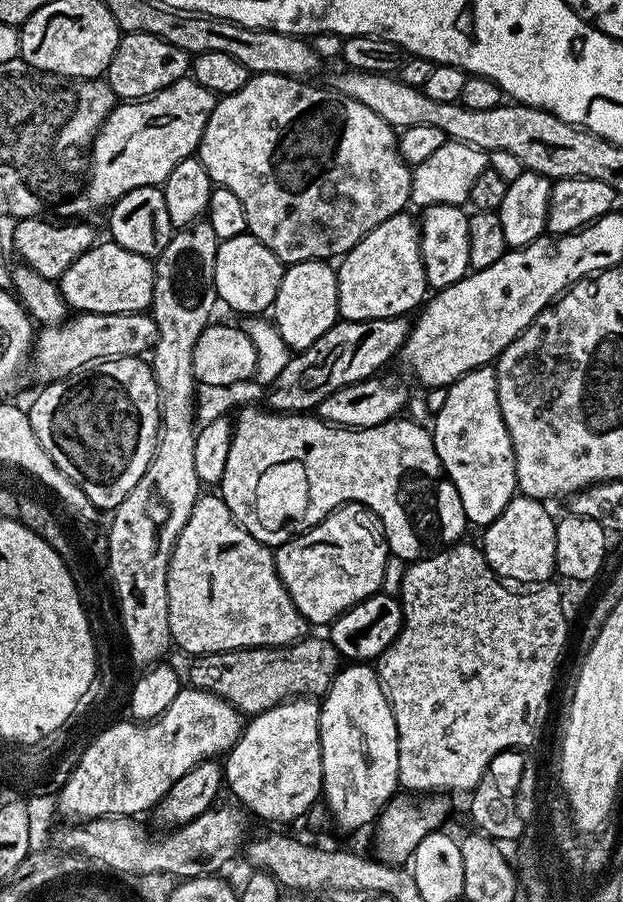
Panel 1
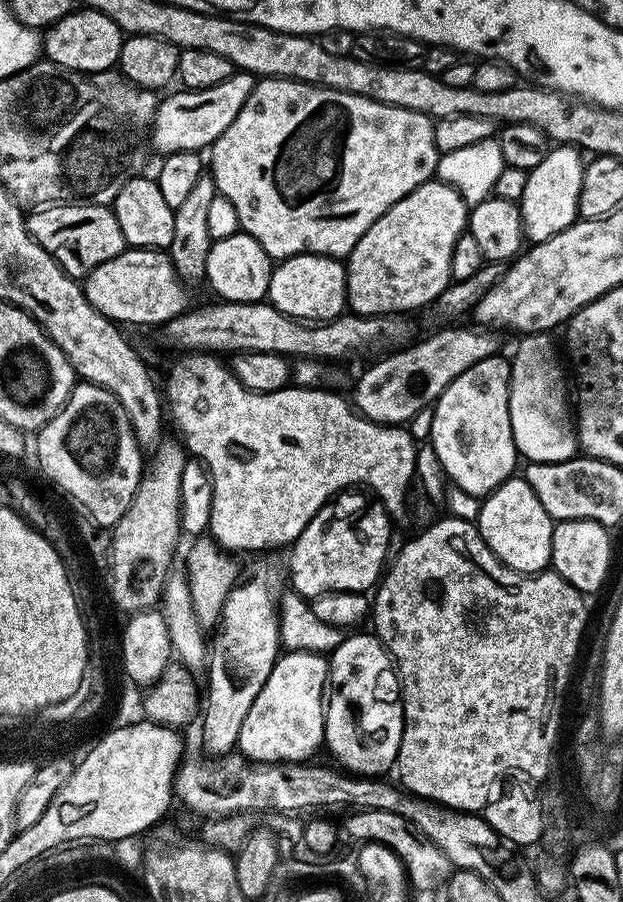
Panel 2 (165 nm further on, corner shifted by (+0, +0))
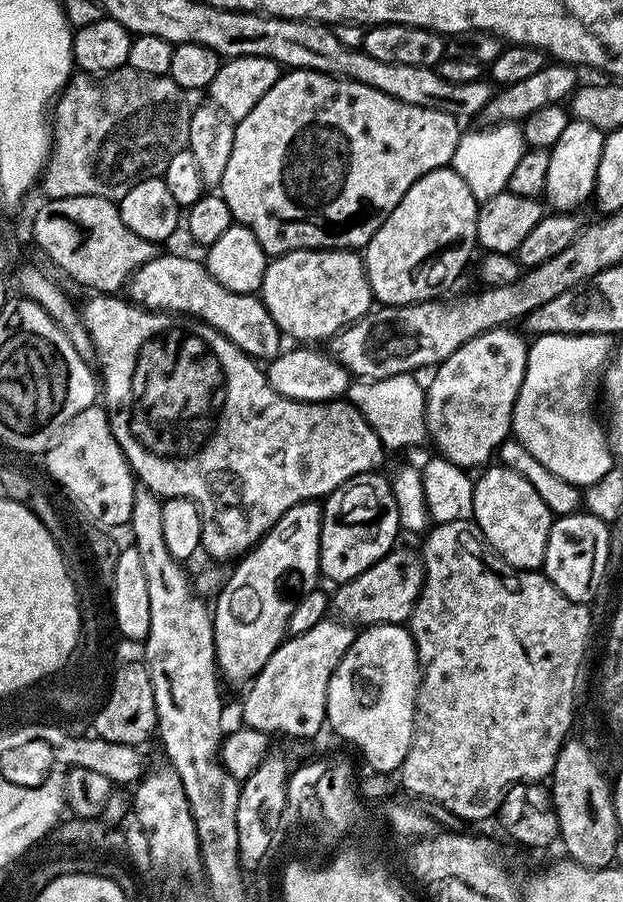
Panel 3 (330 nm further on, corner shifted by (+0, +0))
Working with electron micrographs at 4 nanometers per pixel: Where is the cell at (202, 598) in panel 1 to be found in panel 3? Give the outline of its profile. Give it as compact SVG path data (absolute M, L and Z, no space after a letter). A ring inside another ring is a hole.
M393 547L374 566L354 578L337 583L330 596L330 608L349 626L404 624L410 618L424 585L424 557L412 548Z

